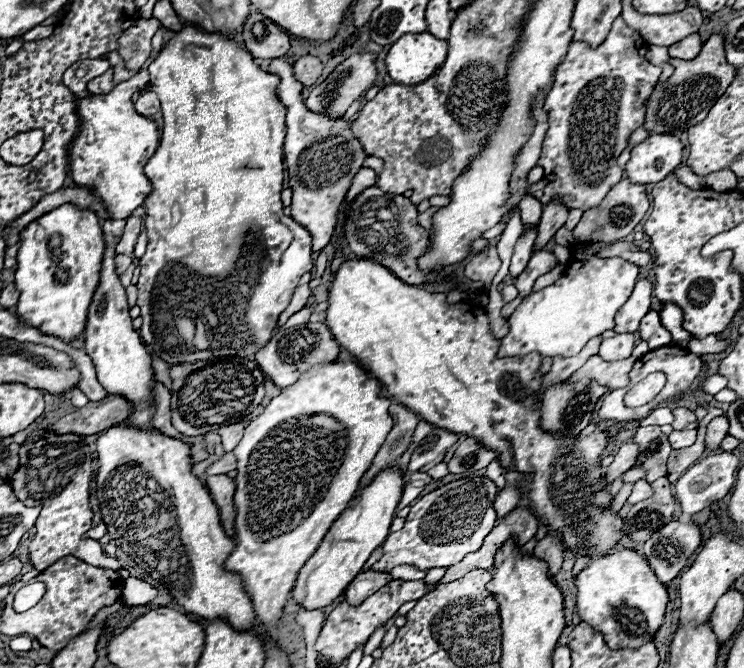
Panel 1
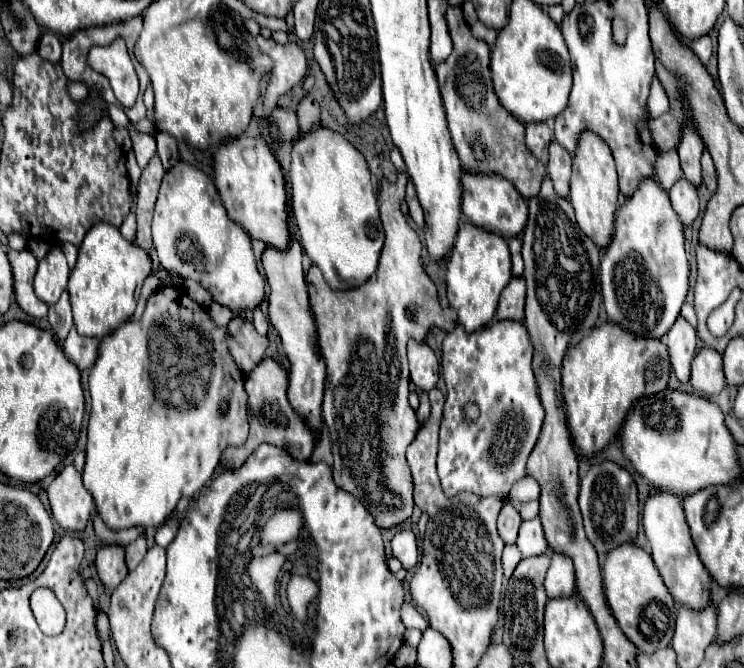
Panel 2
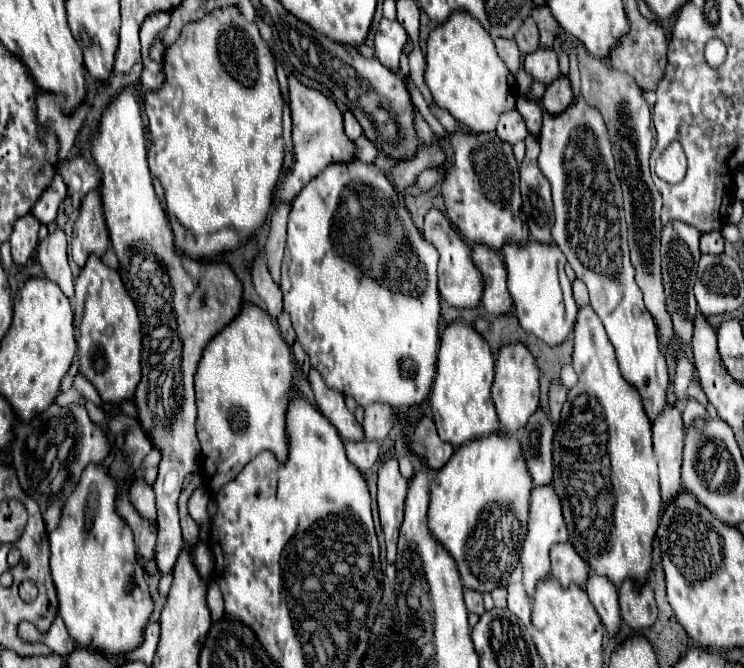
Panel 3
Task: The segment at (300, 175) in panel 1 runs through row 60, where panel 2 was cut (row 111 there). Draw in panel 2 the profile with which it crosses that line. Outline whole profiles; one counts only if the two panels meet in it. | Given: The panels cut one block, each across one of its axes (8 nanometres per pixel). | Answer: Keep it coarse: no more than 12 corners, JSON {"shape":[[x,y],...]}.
{"shape":[[276,106],[270,114],[284,144],[302,136],[296,114]]}

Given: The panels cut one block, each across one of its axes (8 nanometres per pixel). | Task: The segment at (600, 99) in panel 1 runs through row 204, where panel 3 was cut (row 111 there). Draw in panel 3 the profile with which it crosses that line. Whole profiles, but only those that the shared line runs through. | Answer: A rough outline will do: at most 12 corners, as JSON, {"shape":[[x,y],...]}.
{"shape":[[544,112],[552,238],[654,424],[668,368],[626,242],[606,126]]}

